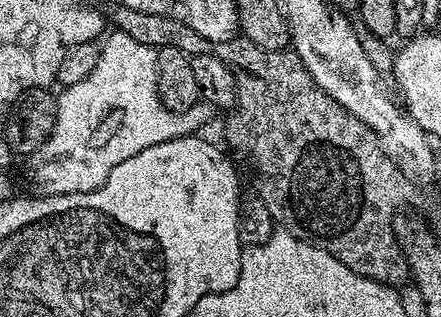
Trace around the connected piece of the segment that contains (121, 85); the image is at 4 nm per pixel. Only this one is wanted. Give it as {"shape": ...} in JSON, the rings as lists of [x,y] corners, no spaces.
{"shape":[[[124,31],[112,32],[102,40],[93,73],[85,81],[77,81],[77,85],[58,92],[57,117],[51,136],[26,160],[39,195],[89,193],[100,187],[121,161],[137,157],[141,149],[198,132],[199,115],[209,110],[203,101],[188,111],[165,109],[157,93],[158,50],[133,41]]]}

